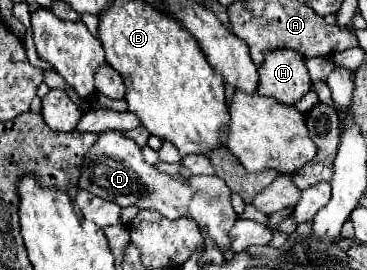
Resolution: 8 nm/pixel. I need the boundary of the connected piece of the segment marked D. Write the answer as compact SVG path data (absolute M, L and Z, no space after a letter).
M103 131L83 157L79 189L85 189L105 201L113 201L119 207L135 205L139 209L157 209L165 217L193 217L199 227L207 229L209 237L217 241L221 251L229 249L229 229L237 221L237 213L231 207L231 193L225 181L219 177L181 177L167 175L145 163L141 147L121 131Z

